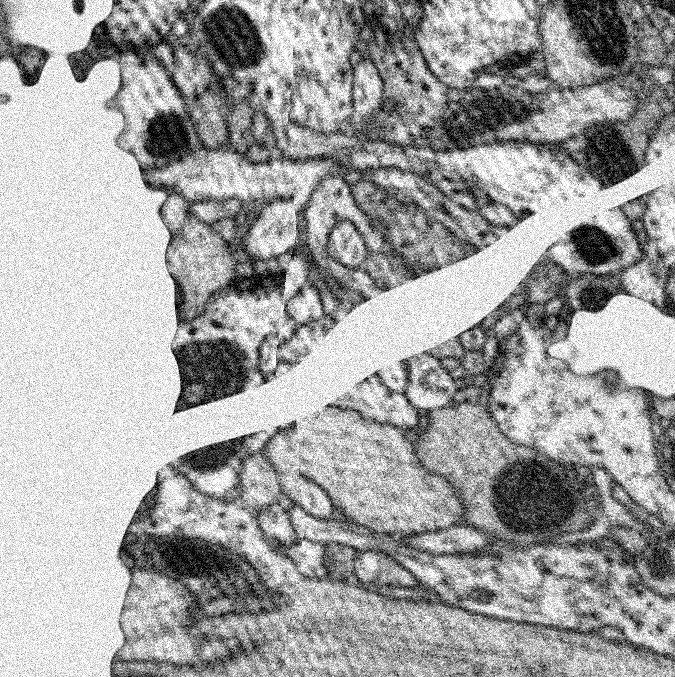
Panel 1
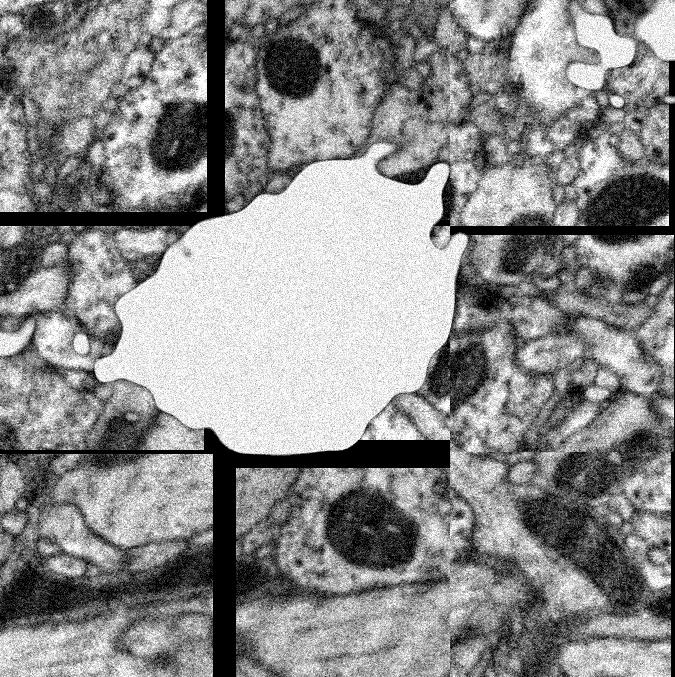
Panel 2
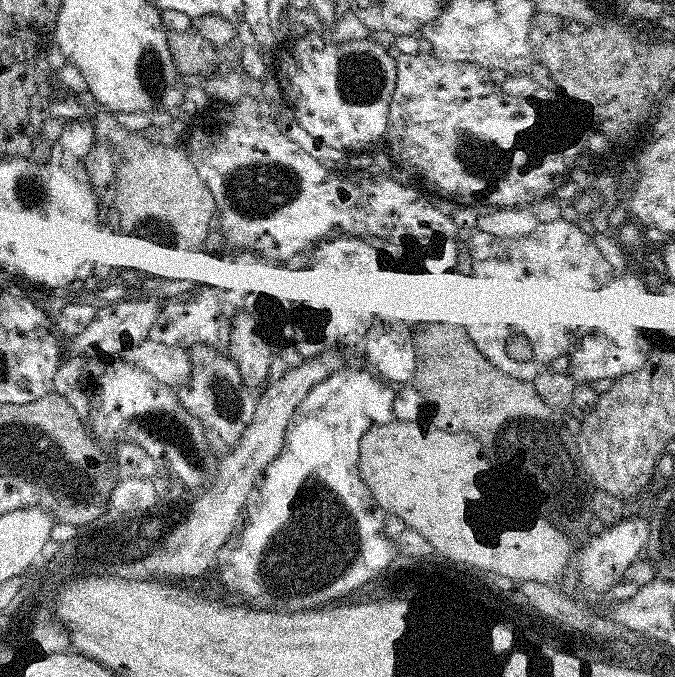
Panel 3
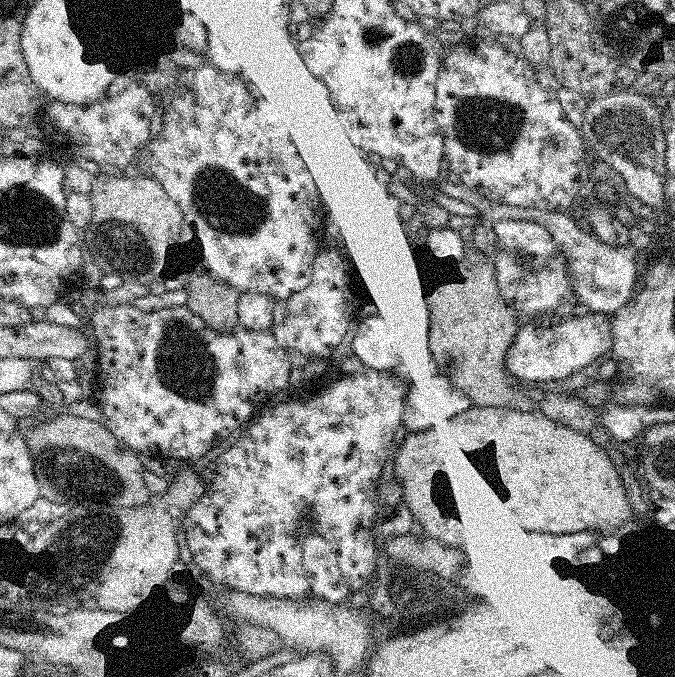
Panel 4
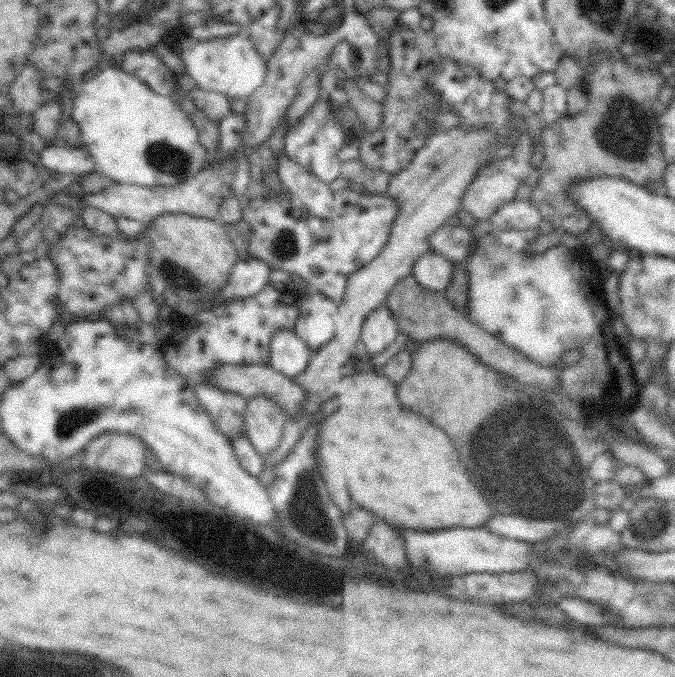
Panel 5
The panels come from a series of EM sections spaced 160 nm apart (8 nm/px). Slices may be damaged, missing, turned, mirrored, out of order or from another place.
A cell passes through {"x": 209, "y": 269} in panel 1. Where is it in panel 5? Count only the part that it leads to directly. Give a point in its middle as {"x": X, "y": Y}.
{"x": 192, "y": 252}

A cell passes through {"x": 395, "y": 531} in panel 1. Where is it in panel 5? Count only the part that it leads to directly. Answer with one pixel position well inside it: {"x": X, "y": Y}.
{"x": 401, "y": 467}

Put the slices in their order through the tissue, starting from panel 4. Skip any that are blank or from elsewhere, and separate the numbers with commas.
4, 2, 3, 5, 1

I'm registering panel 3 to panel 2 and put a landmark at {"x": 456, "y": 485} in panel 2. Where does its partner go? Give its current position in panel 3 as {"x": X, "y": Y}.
{"x": 216, "y": 519}

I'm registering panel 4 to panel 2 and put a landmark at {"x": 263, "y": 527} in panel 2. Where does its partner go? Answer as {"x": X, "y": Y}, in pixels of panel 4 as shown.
{"x": 395, "y": 526}

